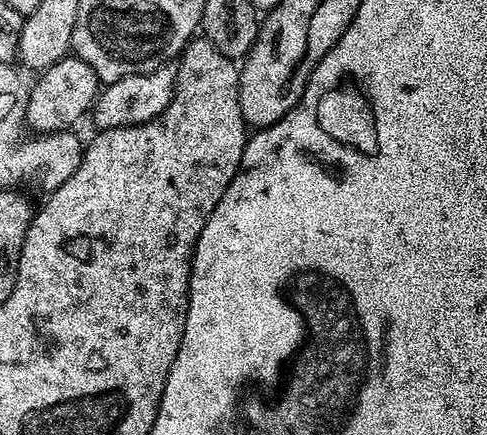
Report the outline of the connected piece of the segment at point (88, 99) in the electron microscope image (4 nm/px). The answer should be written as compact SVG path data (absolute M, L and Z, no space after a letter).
M68 57L57 61L53 66L45 68L39 79L27 92L26 126L35 133L66 131L74 128L75 122L83 114L94 108L95 100L101 90L101 81L97 73L85 61Z

